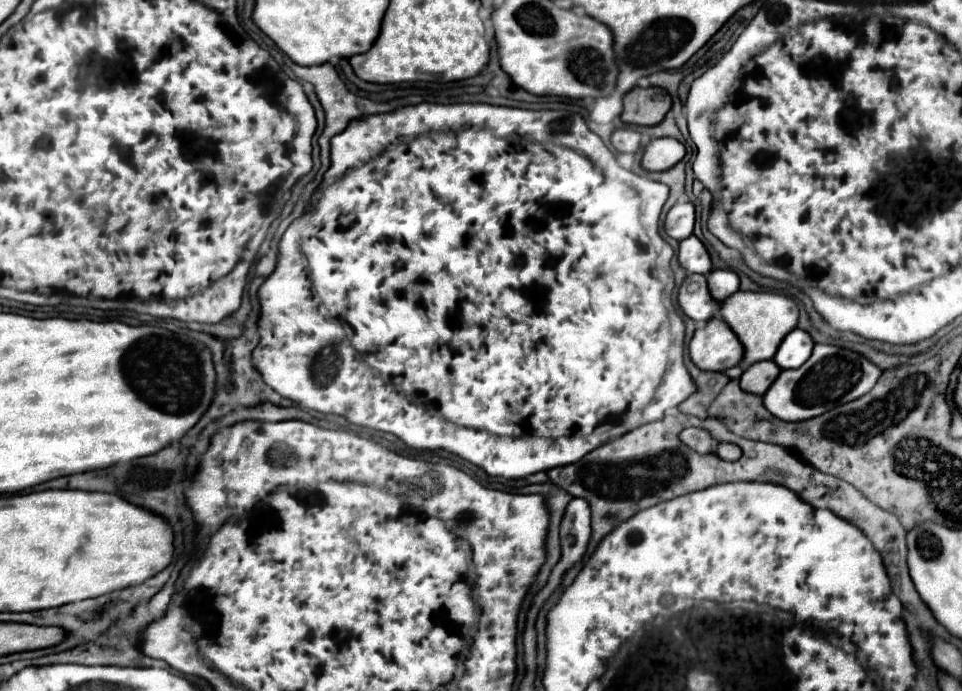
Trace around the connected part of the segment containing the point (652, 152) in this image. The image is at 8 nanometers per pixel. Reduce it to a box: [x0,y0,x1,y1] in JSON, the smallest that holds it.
[641,137,685,171]

